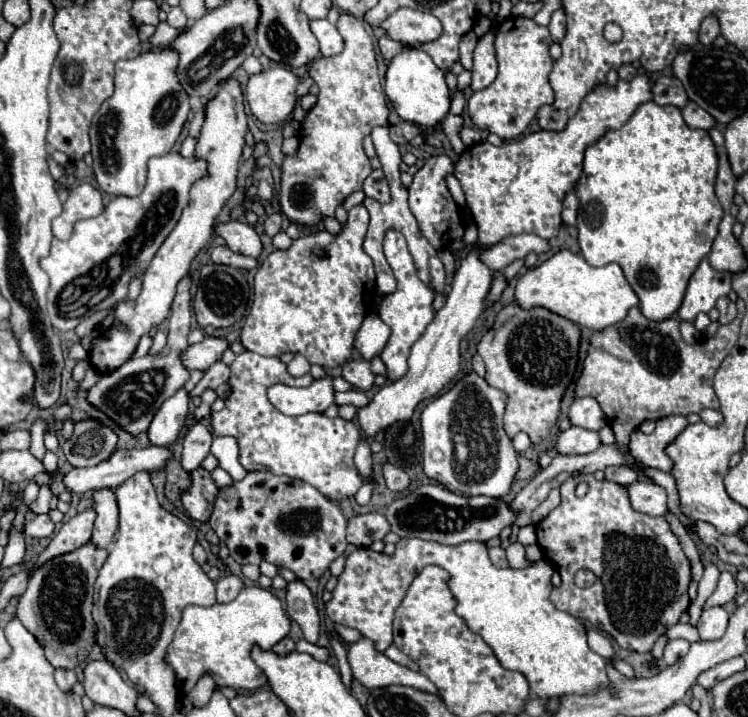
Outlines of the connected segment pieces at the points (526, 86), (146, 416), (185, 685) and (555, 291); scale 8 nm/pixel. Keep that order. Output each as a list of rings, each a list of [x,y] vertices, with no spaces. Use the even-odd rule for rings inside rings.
[[[510,16],[498,26],[494,44],[498,58],[498,78],[488,88],[472,94],[468,100],[468,114],[480,130],[488,130],[502,140],[514,140],[528,128],[542,104],[554,102],[554,92],[548,84],[548,74],[554,62],[548,52],[552,36],[548,28],[538,26],[530,18]]]
[[[184,276],[176,288],[176,296],[172,302],[172,310],[169,314],[169,331],[167,344],[164,350],[156,356],[144,356],[144,358],[132,358],[120,368],[102,374],[96,386],[88,392],[88,402],[106,412],[116,424],[120,424],[130,434],[140,434],[148,430],[150,420],[154,418],[156,410],[162,406],[166,398],[170,398],[178,388],[184,386],[188,380],[188,370],[180,362],[180,352],[188,346],[188,330],[190,330],[190,284],[192,278]]]
[[[248,586],[228,604],[214,604],[208,608],[194,604],[186,606],[164,660],[174,670],[182,694],[188,694],[204,674],[210,674],[218,687],[256,690],[266,684],[266,676],[260,668],[256,670],[250,658],[252,646],[258,644],[262,650],[270,650],[288,632],[290,620],[282,602],[260,586]]]
[[[560,250],[540,266],[526,270],[526,274],[522,274],[516,282],[514,298],[520,308],[548,308],[550,312],[590,330],[604,330],[606,326],[620,322],[628,308],[638,306],[638,296],[630,288],[618,264],[594,268],[580,254],[570,250]]]

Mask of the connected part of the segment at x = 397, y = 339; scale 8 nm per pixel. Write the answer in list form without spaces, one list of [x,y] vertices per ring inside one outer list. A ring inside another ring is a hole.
[[[390,230],[384,238],[384,254],[388,258],[388,264],[392,266],[394,270],[394,276],[398,280],[398,288],[394,294],[388,294],[384,296],[382,304],[380,304],[380,312],[378,316],[382,318],[382,322],[386,322],[392,330],[390,334],[390,340],[388,344],[384,346],[384,350],[380,352],[380,358],[382,362],[386,364],[386,378],[390,382],[394,380],[400,380],[406,370],[408,370],[408,354],[410,354],[410,348],[412,344],[424,334],[426,326],[434,320],[434,310],[432,310],[432,300],[434,300],[434,292],[430,288],[424,286],[424,282],[418,278],[416,274],[416,266],[414,266],[414,260],[412,260],[412,254],[408,252],[408,246],[406,246],[406,240],[400,232],[396,230]]]

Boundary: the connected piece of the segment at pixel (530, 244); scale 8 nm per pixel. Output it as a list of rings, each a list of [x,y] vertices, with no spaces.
[[[520,234],[506,236],[500,244],[492,244],[492,248],[480,250],[480,260],[492,268],[492,272],[502,272],[512,260],[526,258],[528,252],[546,252],[548,242],[536,234]]]

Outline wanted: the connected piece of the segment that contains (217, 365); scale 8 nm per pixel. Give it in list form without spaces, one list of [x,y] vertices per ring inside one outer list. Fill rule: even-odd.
[[[218,360],[218,362],[214,362],[214,364],[206,370],[206,374],[204,374],[202,380],[196,384],[196,388],[190,392],[190,396],[192,396],[192,398],[194,398],[194,396],[200,396],[206,388],[216,390],[220,384],[228,382],[228,378],[230,378],[230,368]]]

